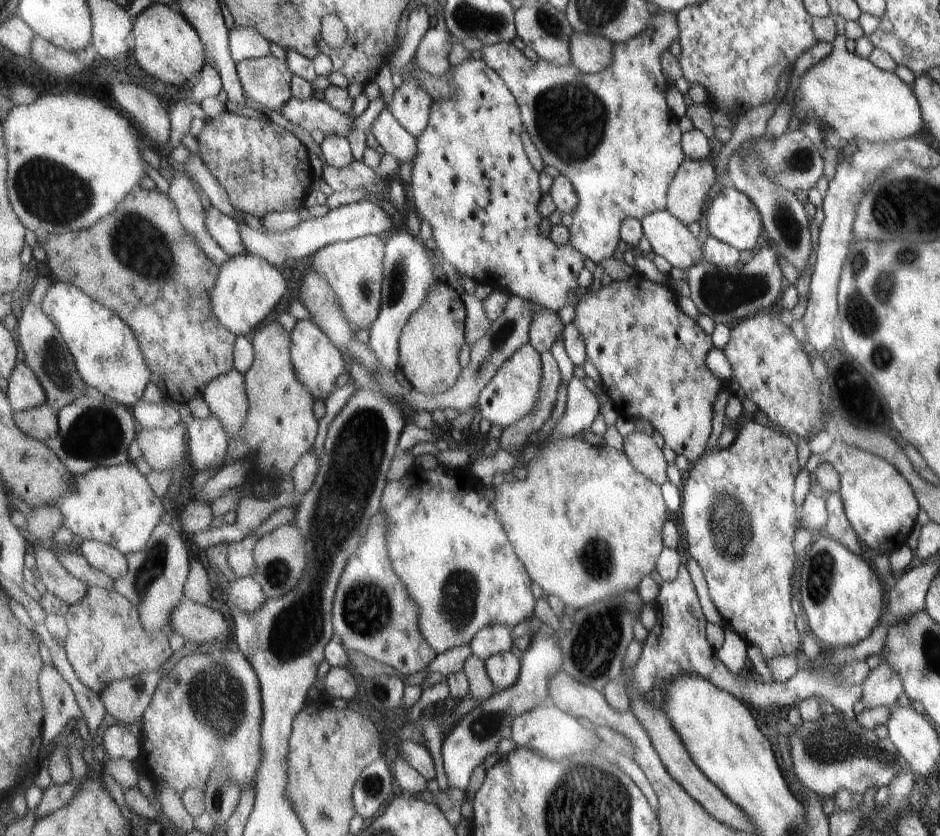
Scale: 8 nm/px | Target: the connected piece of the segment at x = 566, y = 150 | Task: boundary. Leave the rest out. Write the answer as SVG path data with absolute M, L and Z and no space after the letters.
M661 9L661 11L662 13L653 14L651 26L649 26L643 34L639 34L639 36L627 40L627 42L614 43L613 64L607 66L605 70L599 73L587 74L572 65L555 66L555 64L551 64L551 62L542 59L533 62L533 60L529 60L519 48L513 46L511 42L484 45L480 50L482 60L485 60L489 66L493 67L494 70L498 72L501 78L503 78L503 81L507 84L507 87L513 92L515 99L518 100L519 108L522 110L522 120L525 130L529 134L529 138L533 144L535 144L536 149L539 151L544 164L553 167L573 184L573 188L575 188L575 192L577 192L579 198L579 204L577 204L577 208L570 213L572 223L569 226L569 244L571 244L573 248L577 248L577 250L585 255L593 264L599 264L599 262L607 260L607 258L611 258L611 256L615 254L615 250L619 248L619 242L622 240L620 234L622 233L623 222L626 221L627 218L643 220L645 217L655 212L667 210L669 186L671 186L671 182L675 181L675 176L678 174L682 163L687 160L686 154L683 152L682 148L682 135L684 134L682 126L679 126L679 119L673 114L671 108L667 106L667 88L669 88L670 83L668 82L666 72L663 71L662 68L663 52L669 50L669 46L671 46L673 40L679 40L681 28L679 28L677 13L671 10Z

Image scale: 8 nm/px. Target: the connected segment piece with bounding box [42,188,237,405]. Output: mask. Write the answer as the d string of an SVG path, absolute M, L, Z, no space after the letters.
M135 188L121 204L115 214L103 218L103 222L95 224L93 228L71 234L47 235L42 248L50 268L49 275L57 280L63 278L63 282L75 282L87 290L89 296L95 294L99 302L107 302L107 306L111 306L111 310L115 310L127 322L127 326L135 330L135 338L139 338L143 356L153 372L151 383L164 398L187 405L195 398L203 398L207 386L215 378L235 369L237 335L219 322L211 306L211 290L219 278L220 267L213 264L199 250L195 238L185 232L177 208L168 194L161 194L156 189L147 191Z

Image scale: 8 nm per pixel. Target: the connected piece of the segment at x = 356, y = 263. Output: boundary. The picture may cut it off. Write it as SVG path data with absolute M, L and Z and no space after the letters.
M368 235L348 242L327 244L325 248L317 250L311 256L311 267L333 288L349 320L349 326L355 332L369 331L379 319L382 310L383 280L385 280L386 248L386 242L379 236Z

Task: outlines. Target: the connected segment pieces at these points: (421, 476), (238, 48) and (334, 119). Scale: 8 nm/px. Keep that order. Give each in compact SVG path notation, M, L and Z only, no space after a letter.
M439 464L433 470L425 470L414 465L409 468L407 474L401 479L387 482L386 489L382 495L382 507L387 510L389 520L391 520L389 530L387 530L387 550L389 550L391 566L393 566L395 574L397 574L397 578L407 586L409 596L419 606L419 630L421 630L423 638L427 640L427 644L433 648L436 657L449 652L449 650L469 645L479 633L479 630L491 626L491 624L516 626L534 616L536 600L533 592L531 592L532 579L525 564L518 558L514 544L511 543L510 536L507 535L506 528L503 527L502 520L497 514L494 488L483 485L468 468L453 470L453 468L447 468L447 466Z
M235 26L230 30L230 50L235 63L271 56L270 43L255 28Z
M292 97L281 114L308 133L318 130L325 136L329 134L349 136L356 119L353 117L354 114L344 114L337 111L325 99L319 100L319 98L297 100L297 98Z

